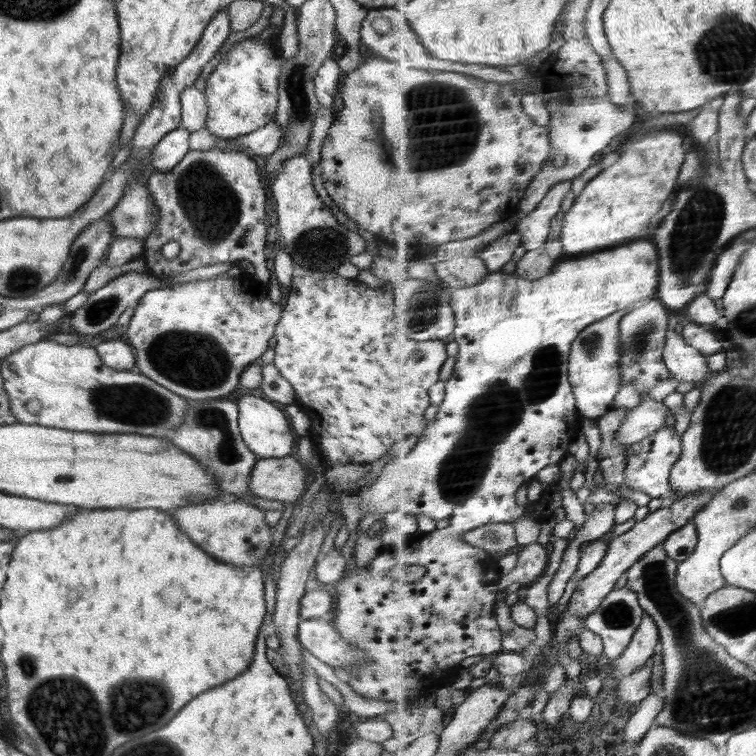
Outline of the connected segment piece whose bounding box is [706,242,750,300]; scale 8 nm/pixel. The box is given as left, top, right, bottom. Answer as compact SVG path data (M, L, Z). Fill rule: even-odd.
M744 242L732 244L718 259L717 265L713 268L712 282L710 282L707 294L714 300L723 300L736 276L738 266L742 264L742 256L746 254L746 248L750 248Z

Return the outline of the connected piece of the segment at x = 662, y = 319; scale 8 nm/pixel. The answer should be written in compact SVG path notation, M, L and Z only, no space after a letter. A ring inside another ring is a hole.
M660 298L649 300L628 310L621 320L621 367L623 386L637 384L643 395L654 390L661 382L670 380L671 370L665 361L670 332L670 312Z

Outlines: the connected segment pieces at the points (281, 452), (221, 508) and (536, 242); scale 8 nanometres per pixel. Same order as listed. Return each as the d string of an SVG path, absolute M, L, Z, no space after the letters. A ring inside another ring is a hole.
M246 394L238 400L237 407L239 408L239 434L245 445L258 458L284 458L292 452L292 448L294 448L292 426L286 419L286 415L276 407L275 403Z
M221 499L204 501L170 510L184 534L210 556L223 564L238 567L256 566L269 554L272 529L264 518L264 511L243 501L225 502Z
M564 181L553 186L541 201L541 205L518 223L517 228L523 234L523 245L529 251L538 250L548 242L552 234L553 220L562 210L562 204L570 192L572 192L572 181Z

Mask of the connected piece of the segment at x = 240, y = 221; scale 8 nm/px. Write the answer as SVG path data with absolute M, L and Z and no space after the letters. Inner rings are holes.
M210 149L207 151L199 151L199 150L191 150L190 152L186 153L182 160L172 169L169 171L154 171L150 176L147 187L150 191L152 200L156 203L158 209L158 222L155 224L155 229L147 236L144 240L144 250L142 257L144 262L146 262L146 268L149 269L150 274L156 275L160 279L168 279L171 276L178 274L179 272L186 272L187 270L197 269L200 267L208 267L210 265L218 264L218 263L231 263L236 264L236 262L241 260L248 260L256 266L256 278L258 282L261 282L263 285L267 285L270 282L270 272L267 269L267 260L264 258L264 254L266 254L266 250L270 249L271 246L266 246L268 242L266 241L266 224L264 220L266 220L266 212L264 211L264 206L266 206L266 188L262 185L262 181L260 177L263 175L258 170L258 164L249 157L246 152L240 151L224 151L222 149ZM171 240L175 240L180 245L181 251L176 258L173 260L167 260L164 258L161 253L161 248L167 242Z

